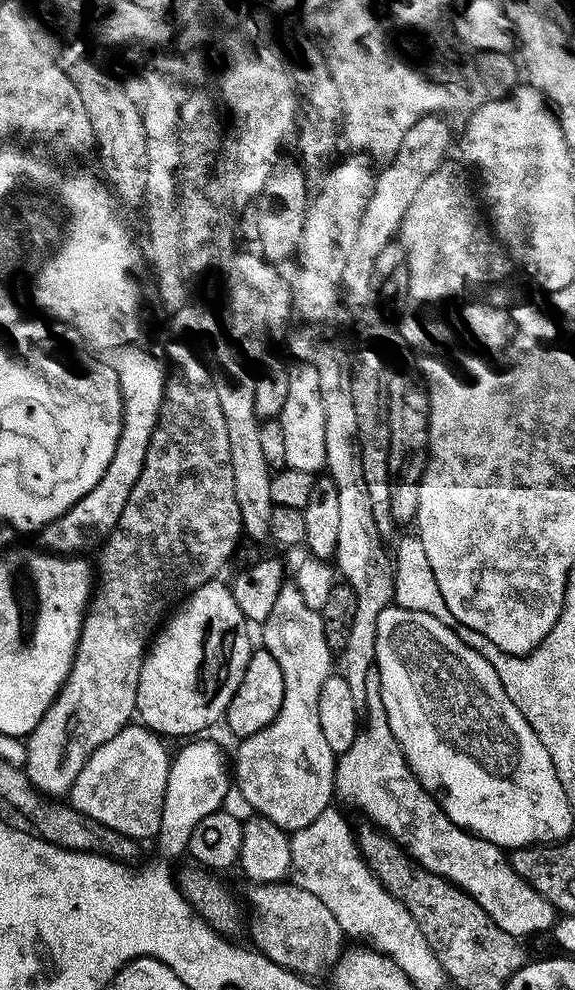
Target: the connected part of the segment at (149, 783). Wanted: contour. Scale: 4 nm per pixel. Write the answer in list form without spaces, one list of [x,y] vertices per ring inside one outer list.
[[[129,724],[124,727],[108,742],[104,742],[92,752],[82,770],[79,771],[78,778],[72,784],[68,802],[80,813],[94,818],[96,822],[102,823],[108,829],[125,833],[132,840],[145,842],[144,840],[148,838],[155,839],[166,819],[164,800],[171,764],[170,754],[166,752],[163,744],[165,744],[163,739],[144,725]]]

